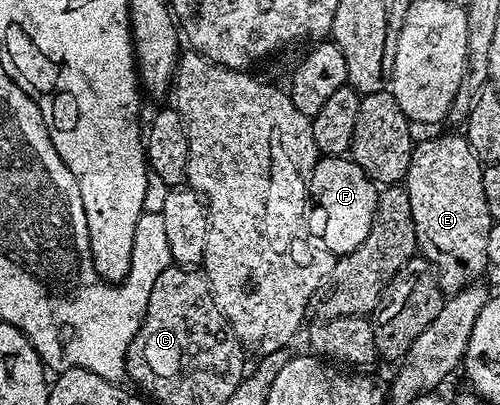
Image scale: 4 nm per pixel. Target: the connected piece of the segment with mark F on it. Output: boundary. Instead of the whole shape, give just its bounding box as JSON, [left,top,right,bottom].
[307,156,378,255]

